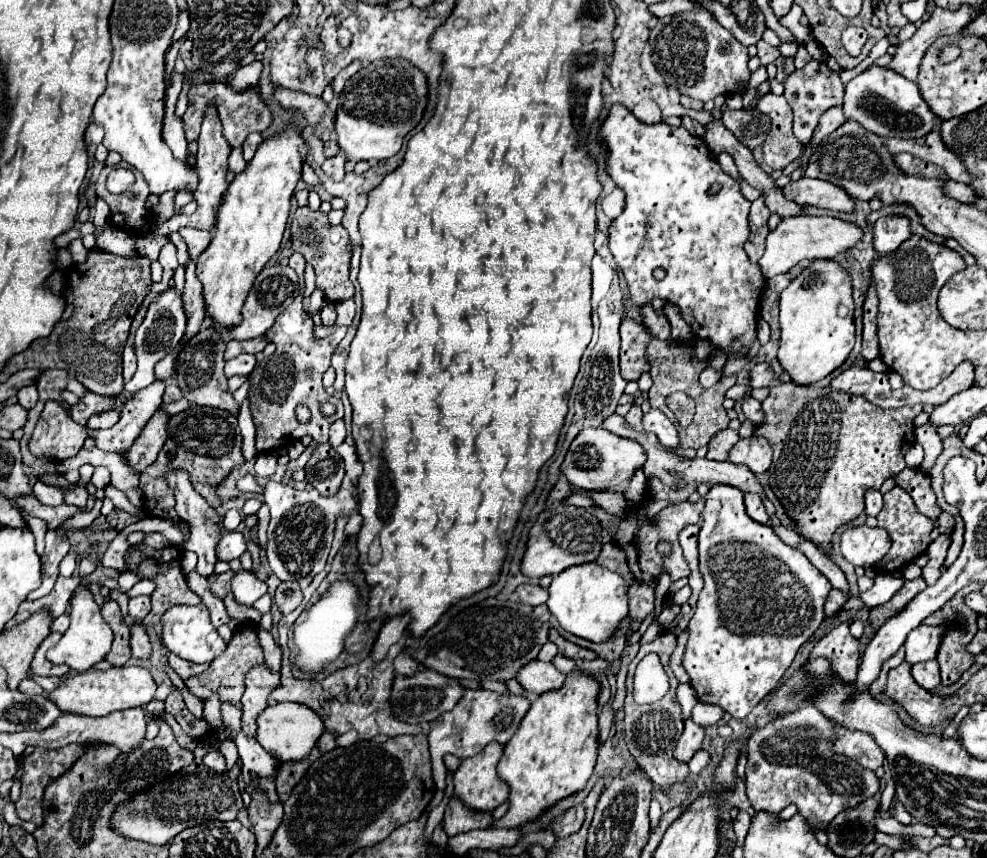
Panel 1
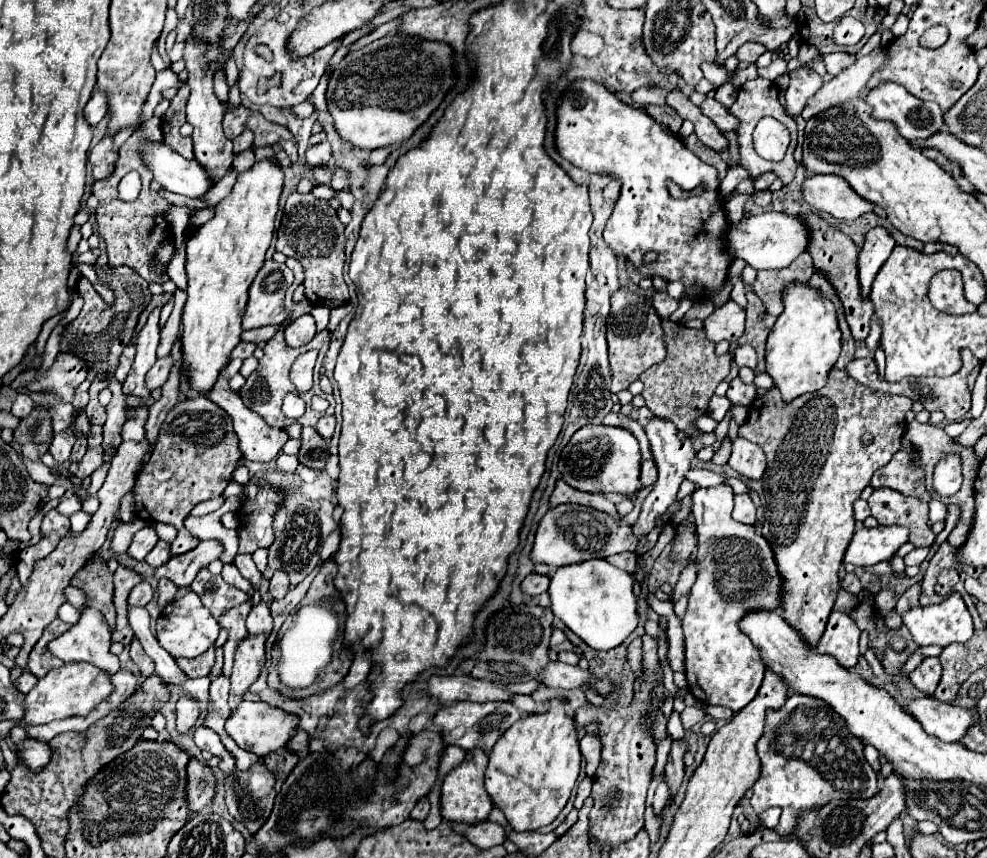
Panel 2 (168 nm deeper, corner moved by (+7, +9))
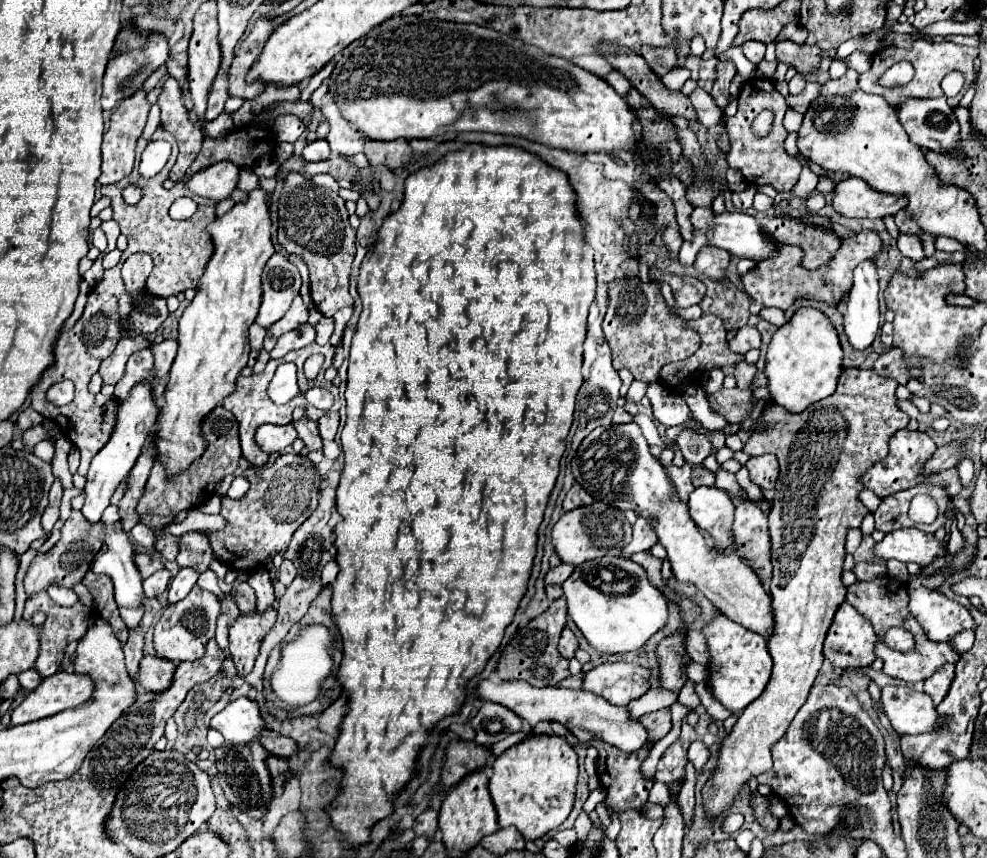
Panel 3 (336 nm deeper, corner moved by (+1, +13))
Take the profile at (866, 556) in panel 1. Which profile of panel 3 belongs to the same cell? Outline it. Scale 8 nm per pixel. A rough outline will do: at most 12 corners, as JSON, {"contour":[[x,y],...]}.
{"contour":[[915,527],[887,533],[873,545],[883,561],[925,567],[943,543]]}

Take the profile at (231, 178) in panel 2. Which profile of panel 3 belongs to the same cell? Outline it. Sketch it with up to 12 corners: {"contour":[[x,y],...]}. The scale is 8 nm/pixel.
{"contour":[[251,169],[239,171],[237,187],[243,191],[259,187]]}

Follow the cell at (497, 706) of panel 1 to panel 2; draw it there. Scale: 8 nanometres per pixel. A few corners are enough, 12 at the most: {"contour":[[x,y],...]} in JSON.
{"contour":[[459,701],[433,723],[447,745],[491,751],[513,703]]}

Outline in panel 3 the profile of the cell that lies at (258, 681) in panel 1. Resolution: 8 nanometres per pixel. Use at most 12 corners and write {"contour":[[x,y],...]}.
{"contour":[[277,611],[239,615],[229,625],[237,677],[251,673]]}

